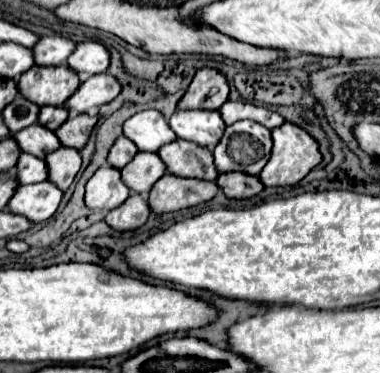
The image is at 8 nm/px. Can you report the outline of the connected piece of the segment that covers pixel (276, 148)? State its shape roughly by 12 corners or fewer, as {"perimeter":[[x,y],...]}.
{"perimeter":[[293,123],[271,131],[259,173],[265,187],[299,183],[321,161],[317,141]]}

